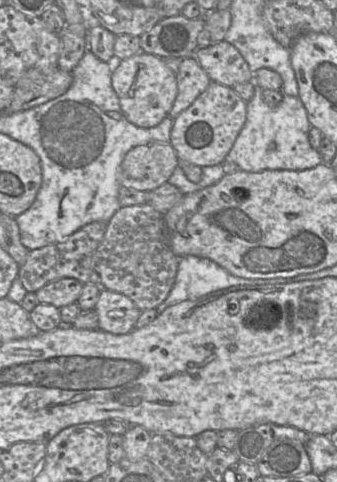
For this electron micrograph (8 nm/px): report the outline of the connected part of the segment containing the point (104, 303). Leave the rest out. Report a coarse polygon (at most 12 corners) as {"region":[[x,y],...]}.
{"region":[[102,287],[98,329],[131,332],[142,312],[128,296]]}

